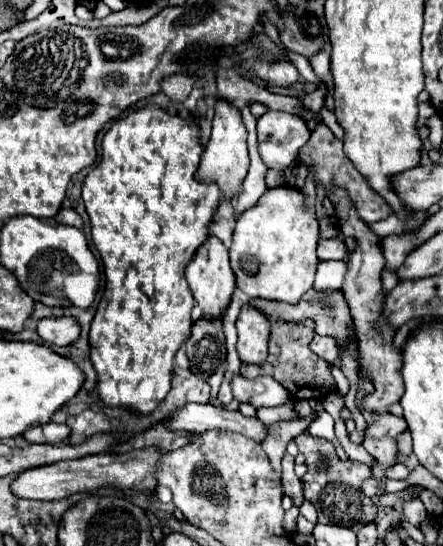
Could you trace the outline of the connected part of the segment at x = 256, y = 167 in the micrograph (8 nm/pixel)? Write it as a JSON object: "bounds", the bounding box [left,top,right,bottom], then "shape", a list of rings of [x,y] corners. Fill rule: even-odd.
{"bounds":[234,111,268,217],"shape":[[[250,111],[242,113],[244,127],[248,129],[248,151],[250,151],[250,173],[244,179],[244,191],[240,193],[236,207],[234,207],[234,217],[238,217],[242,211],[252,209],[258,199],[268,191],[266,185],[266,171],[268,167],[264,165],[262,157],[258,155],[258,141],[256,141],[256,119],[252,117]]]}

